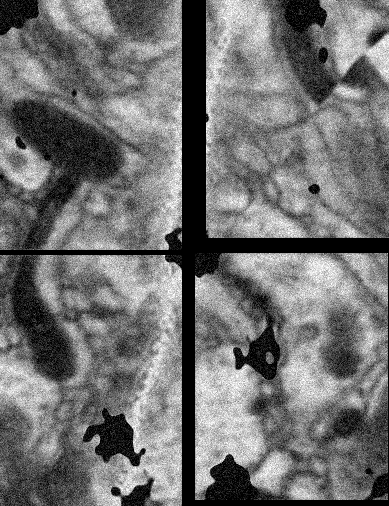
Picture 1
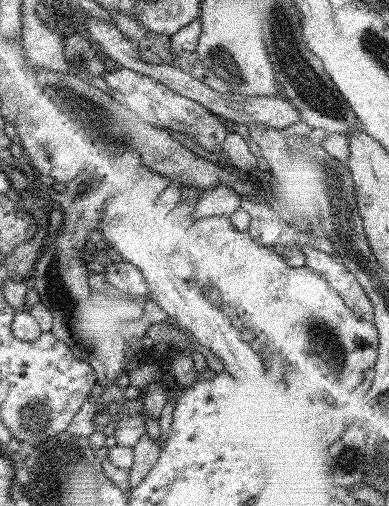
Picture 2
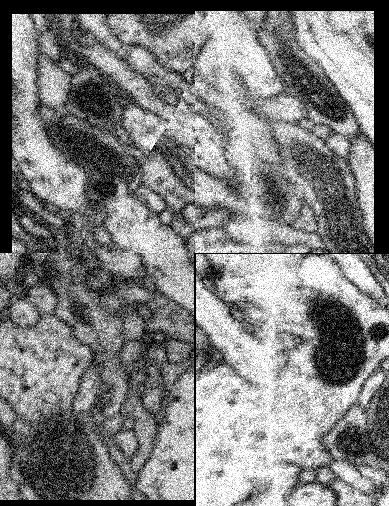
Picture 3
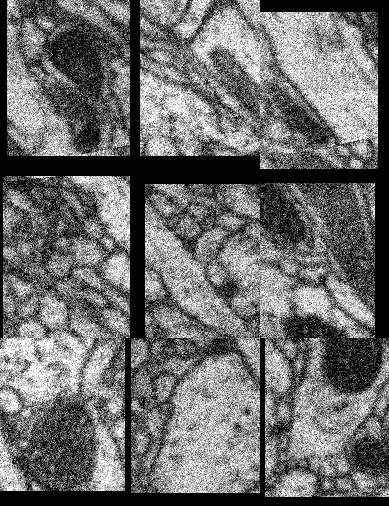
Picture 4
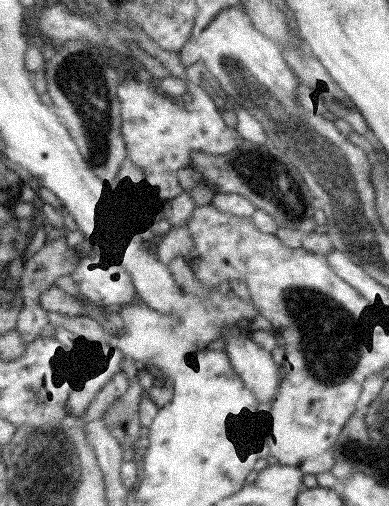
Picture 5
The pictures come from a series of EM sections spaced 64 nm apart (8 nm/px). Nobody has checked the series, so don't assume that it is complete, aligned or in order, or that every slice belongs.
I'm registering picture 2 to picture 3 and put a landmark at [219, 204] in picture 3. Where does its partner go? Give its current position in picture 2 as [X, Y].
[218, 190]

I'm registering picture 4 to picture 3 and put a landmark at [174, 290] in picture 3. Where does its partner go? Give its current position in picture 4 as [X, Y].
[197, 314]

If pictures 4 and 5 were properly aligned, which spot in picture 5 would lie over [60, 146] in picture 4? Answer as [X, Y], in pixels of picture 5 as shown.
[68, 173]

